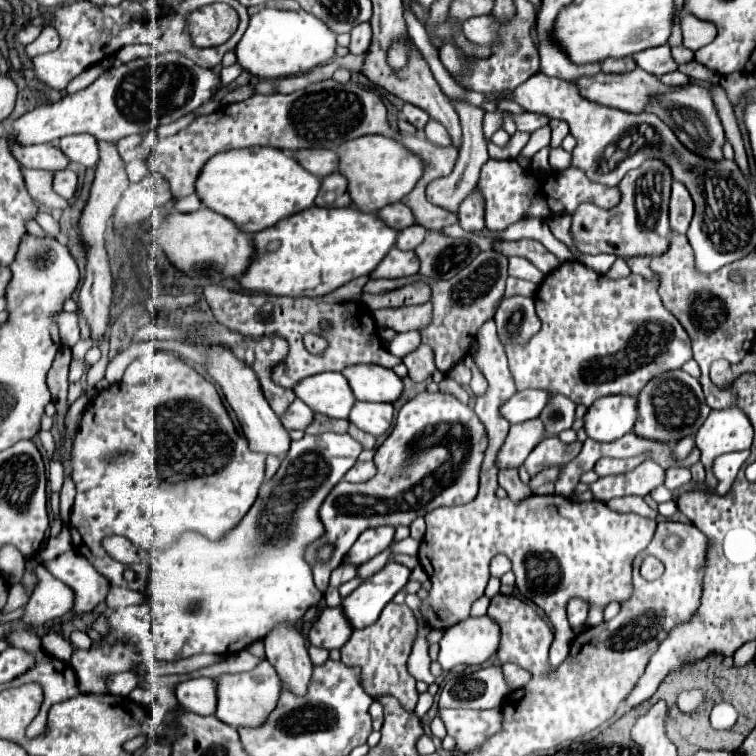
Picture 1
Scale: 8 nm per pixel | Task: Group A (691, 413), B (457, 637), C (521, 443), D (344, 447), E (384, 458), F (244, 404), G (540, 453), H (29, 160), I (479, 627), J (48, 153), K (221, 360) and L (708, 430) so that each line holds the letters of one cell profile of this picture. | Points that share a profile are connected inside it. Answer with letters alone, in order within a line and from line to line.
A
B I
C
D
E
F K
G
H J
L

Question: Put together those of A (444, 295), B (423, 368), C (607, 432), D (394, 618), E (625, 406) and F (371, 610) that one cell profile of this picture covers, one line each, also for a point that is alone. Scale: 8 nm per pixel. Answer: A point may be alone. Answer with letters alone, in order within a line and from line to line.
A
B
C E
D
F

